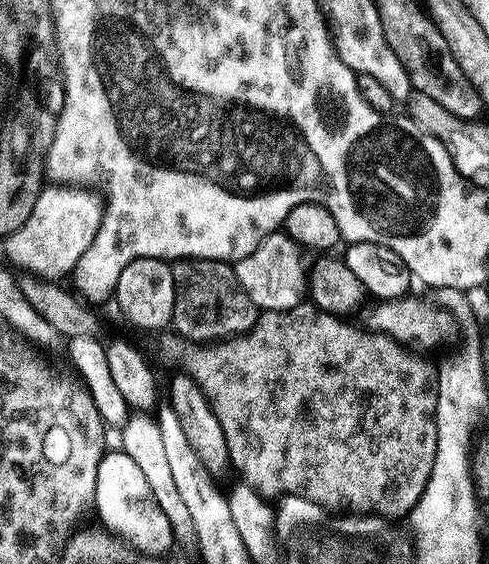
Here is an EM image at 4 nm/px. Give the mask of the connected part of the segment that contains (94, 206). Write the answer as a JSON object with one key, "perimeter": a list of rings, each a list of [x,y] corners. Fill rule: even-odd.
{"perimeter":[[[50,185],[45,187],[45,195],[37,198],[32,215],[19,230],[20,232],[30,231],[32,238],[38,240],[32,244],[30,242],[24,244],[24,238],[21,236],[20,246],[36,246],[38,252],[42,250],[42,256],[44,256],[42,264],[40,266],[26,264],[21,269],[27,273],[38,274],[41,278],[58,282],[62,280],[62,277],[69,277],[73,273],[80,256],[91,246],[102,223],[105,205],[101,195],[94,197],[76,194],[70,197],[68,193],[64,192],[63,185]]]}

